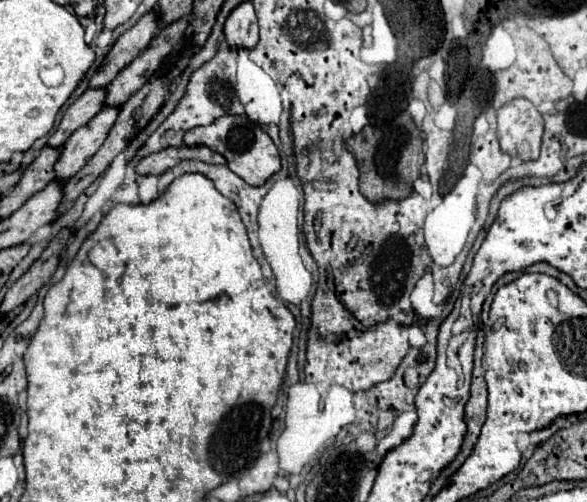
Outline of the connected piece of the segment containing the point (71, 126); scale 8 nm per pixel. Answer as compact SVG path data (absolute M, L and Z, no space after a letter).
M89 88L83 96L79 96L63 114L57 132L49 138L49 146L59 148L67 142L67 138L81 126L85 126L95 114L99 114L105 106L107 90L105 88Z

